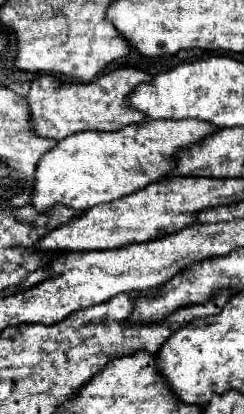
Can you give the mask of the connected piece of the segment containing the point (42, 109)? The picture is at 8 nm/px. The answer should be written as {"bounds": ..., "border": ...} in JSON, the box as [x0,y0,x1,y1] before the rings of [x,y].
{"bounds":[28,69,152,139],"border":[[[116,69],[110,71],[94,81],[60,81],[54,75],[38,77],[28,93],[30,113],[32,113],[32,129],[40,137],[50,139],[64,139],[78,131],[118,131],[126,125],[144,121],[144,113],[128,107],[128,95],[134,91],[136,85],[142,81],[150,81],[152,75],[140,69]]]}

